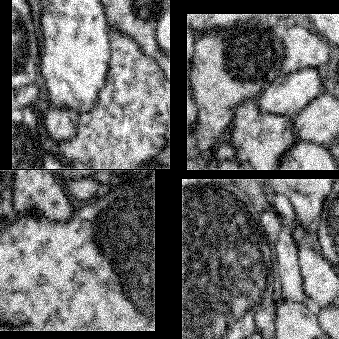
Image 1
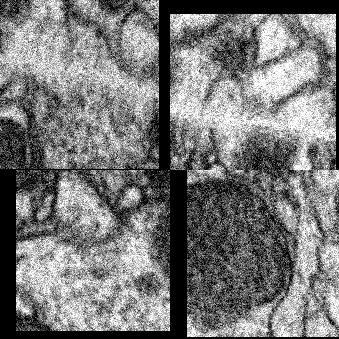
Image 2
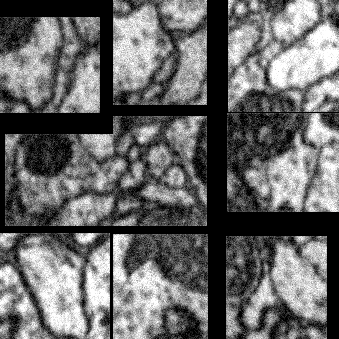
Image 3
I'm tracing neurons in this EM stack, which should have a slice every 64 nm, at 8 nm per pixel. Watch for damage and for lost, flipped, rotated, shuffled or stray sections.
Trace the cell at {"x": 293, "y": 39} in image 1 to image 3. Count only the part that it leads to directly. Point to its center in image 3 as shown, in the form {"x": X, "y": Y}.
{"x": 302, "y": 14}

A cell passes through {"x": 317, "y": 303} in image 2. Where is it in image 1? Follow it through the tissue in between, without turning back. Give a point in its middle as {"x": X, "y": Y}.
{"x": 288, "y": 252}

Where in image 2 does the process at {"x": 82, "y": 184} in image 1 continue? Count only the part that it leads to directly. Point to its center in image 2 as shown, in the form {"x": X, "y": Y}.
{"x": 132, "y": 197}

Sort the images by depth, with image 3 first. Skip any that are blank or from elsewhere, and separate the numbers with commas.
3, 2, 1

